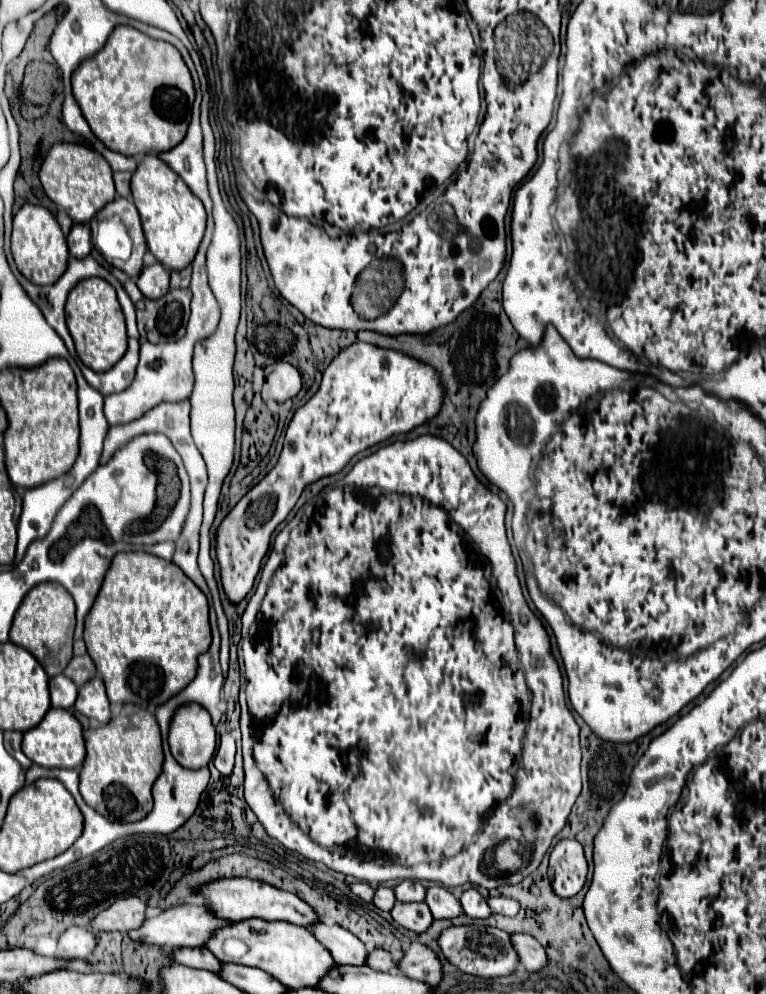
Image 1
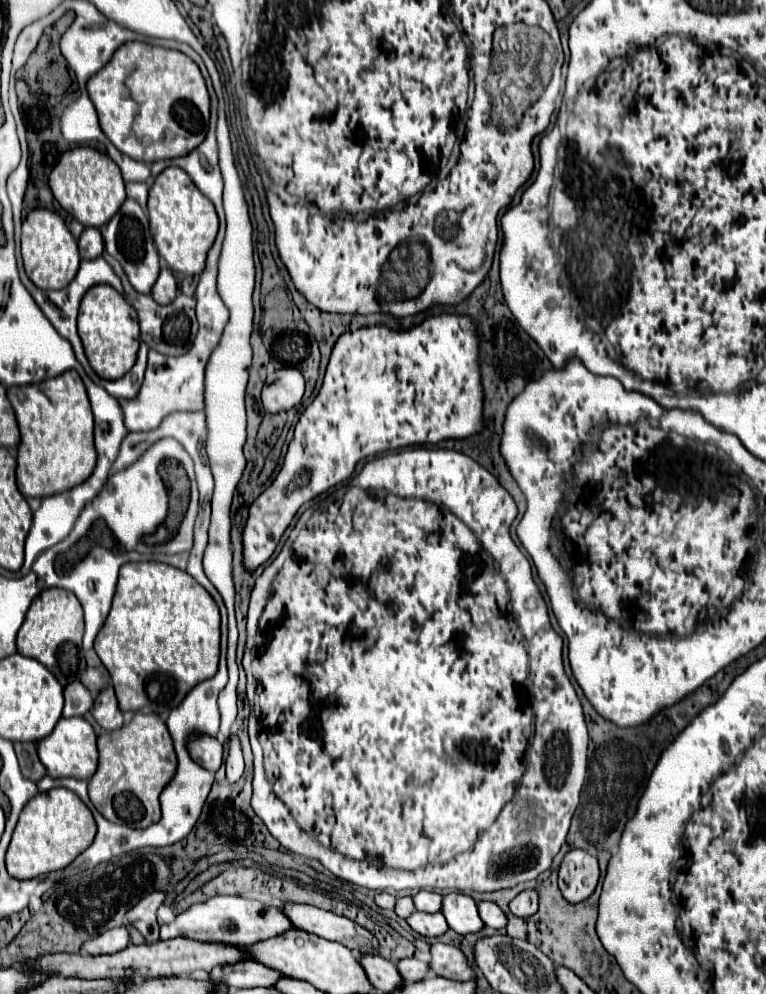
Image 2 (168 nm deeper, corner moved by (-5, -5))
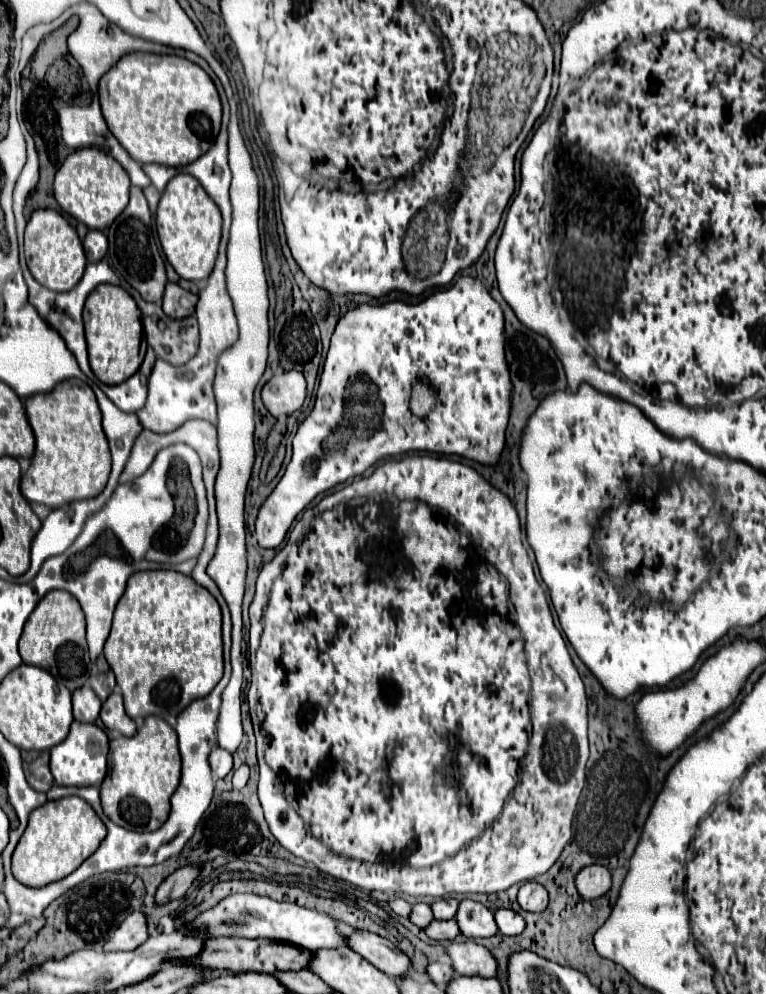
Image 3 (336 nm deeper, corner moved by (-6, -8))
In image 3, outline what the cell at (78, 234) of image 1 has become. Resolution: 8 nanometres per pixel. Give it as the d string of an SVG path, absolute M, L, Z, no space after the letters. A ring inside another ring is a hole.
M88 230L86 238L84 238L84 252L86 252L86 260L88 262L98 262L106 256L108 250L108 240L100 230Z

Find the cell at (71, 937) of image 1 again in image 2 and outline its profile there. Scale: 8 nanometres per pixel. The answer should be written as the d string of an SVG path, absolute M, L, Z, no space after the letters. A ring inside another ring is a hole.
M115 927L111 931L95 937L95 941L87 941L87 945L83 945L83 949L89 955L111 955L111 953L125 949L127 945L129 945L129 929Z

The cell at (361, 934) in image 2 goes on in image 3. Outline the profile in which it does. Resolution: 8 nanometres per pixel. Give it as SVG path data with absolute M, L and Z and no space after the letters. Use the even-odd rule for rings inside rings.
M354 930L352 934L346 934L346 940L354 952L358 952L362 958L392 978L400 978L410 968L408 956L400 952L390 940L374 932Z

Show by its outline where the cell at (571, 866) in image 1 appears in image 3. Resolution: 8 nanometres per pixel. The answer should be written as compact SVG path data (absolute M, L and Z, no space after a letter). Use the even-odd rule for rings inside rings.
M590 864L576 874L576 890L584 900L594 900L610 890L610 872L602 864Z

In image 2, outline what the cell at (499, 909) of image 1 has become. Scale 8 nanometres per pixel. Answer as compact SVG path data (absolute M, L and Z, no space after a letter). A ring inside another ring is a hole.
M529 889L529 891L521 891L511 903L509 903L511 911L519 917L529 917L537 911L539 907L539 895L537 889Z

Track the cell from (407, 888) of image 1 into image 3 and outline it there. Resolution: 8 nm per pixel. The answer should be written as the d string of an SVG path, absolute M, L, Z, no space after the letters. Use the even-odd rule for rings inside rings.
M442 898L442 900L432 902L432 904L430 904L430 908L432 908L434 918L438 918L438 920L450 920L450 918L454 918L454 914L456 914L458 900L454 900L454 898L444 900L444 898Z

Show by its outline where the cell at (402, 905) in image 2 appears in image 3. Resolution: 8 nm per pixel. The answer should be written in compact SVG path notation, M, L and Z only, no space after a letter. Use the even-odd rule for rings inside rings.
M420 902L420 904L414 904L412 906L412 912L410 912L410 922L416 924L418 928L424 928L428 926L428 922L432 920L432 910L428 904Z

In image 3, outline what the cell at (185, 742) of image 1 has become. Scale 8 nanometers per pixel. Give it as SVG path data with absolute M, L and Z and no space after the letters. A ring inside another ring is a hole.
M216 746L212 752L210 752L210 768L212 768L212 774L216 778L224 778L230 770L232 770L232 754L220 746Z

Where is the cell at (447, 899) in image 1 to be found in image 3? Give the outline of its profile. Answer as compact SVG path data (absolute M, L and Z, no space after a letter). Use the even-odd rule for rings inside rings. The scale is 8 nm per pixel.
M462 900L456 912L456 922L466 938L490 938L498 932L494 914L480 902Z

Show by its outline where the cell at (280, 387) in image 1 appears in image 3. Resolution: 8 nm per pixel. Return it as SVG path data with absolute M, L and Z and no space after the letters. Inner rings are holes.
M296 370L270 378L262 388L262 402L274 418L296 412L305 398L306 380L302 372Z

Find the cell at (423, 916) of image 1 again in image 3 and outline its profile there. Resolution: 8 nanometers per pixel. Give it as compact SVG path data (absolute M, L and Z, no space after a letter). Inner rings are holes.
M432 920L432 924L428 924L428 928L424 928L424 932L428 938L440 940L440 942L454 940L460 934L456 920Z

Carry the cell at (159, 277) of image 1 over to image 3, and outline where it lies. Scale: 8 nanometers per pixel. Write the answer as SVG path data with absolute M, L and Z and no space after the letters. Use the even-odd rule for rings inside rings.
M168 282L164 296L162 296L162 310L172 318L184 318L194 312L194 296L184 292L178 284Z

